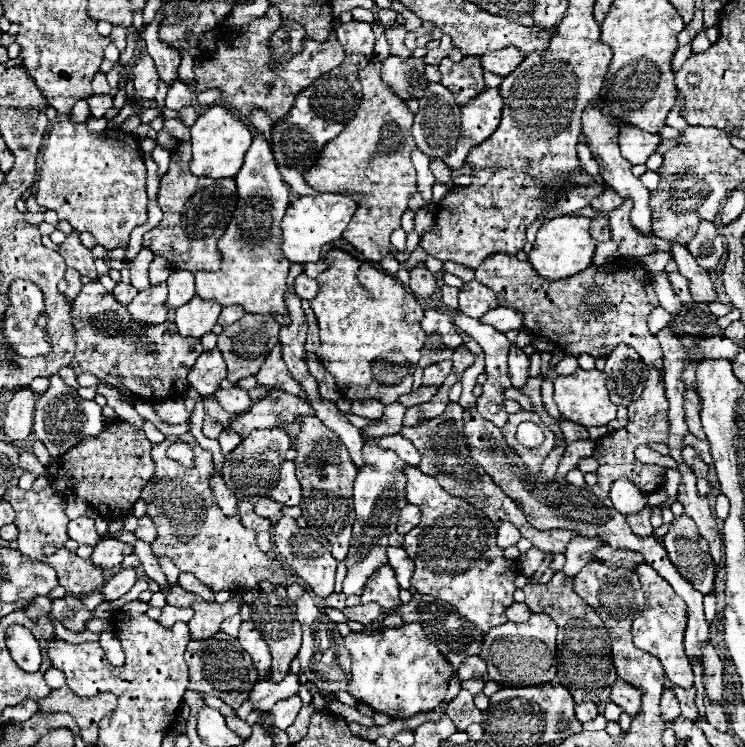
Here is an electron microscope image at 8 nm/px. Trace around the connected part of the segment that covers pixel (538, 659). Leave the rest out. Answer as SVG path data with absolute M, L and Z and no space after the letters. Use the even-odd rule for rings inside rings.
M540 613L530 615L524 623L504 623L492 627L484 639L478 657L488 665L488 679L500 687L528 687L542 685L556 677L556 623L552 617Z

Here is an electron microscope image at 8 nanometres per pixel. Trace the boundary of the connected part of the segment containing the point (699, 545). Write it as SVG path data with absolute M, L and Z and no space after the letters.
M686 515L674 519L670 531L664 535L664 547L672 565L696 591L702 595L714 593L716 563L692 519Z

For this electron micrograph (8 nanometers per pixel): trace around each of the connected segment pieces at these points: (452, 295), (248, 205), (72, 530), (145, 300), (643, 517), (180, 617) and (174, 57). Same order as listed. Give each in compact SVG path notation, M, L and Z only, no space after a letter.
M442 285L442 301L450 307L450 309L458 309L458 289L456 287L448 287L448 285Z
M256 135L240 173L234 177L238 189L238 201L234 215L218 241L222 265L218 271L196 273L196 295L204 301L216 301L222 307L240 305L246 313L270 313L288 315L284 293L290 261L280 251L282 229L280 221L288 207L288 187L282 181L270 145Z
M78 517L78 519L70 521L68 535L70 535L70 539L78 541L80 545L92 545L94 547L100 541L100 535L94 527L94 519L90 519L90 517Z
M150 285L148 289L140 291L132 303L126 307L130 317L140 323L140 325L158 325L166 321L166 305L164 305L164 297L166 297L166 285Z
M646 507L646 509L642 509L640 513L636 513L636 515L628 515L626 519L628 519L628 525L632 527L632 531L636 533L636 535L640 535L640 537L650 537L650 535L654 535L654 527L650 525L650 507Z
M166 605L162 609L162 615L158 619L160 625L164 625L166 629L172 627L176 621L182 621L182 623L188 623L192 619L192 609L178 609L178 607L172 607L172 605Z
M160 7L156 11L156 17L144 27L142 37L146 41L146 49L148 49L150 57L156 63L160 79L166 81L166 83L172 83L176 79L176 69L180 65L180 53L174 47L162 43L162 39L160 39L162 21L164 21L164 9Z

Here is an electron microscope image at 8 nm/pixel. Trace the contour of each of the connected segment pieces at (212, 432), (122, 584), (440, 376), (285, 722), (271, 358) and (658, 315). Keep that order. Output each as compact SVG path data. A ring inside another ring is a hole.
M206 415L203 421L203 434L211 439L217 439L223 426L216 419Z
M122 569L100 589L100 593L104 595L104 601L116 601L116 599L124 597L132 589L134 583L136 583L134 569Z
M450 359L440 361L436 365L430 365L430 367L424 369L424 381L422 383L424 385L442 385L444 379L448 377L450 369L452 369L452 361Z
M292 697L288 701L278 701L272 709L270 709L270 717L272 717L272 727L278 729L286 729L294 723L298 711L302 707L300 697Z
M280 343L272 349L272 353L266 357L264 365L260 367L260 371L256 373L256 381L258 385L262 385L264 389L272 391L272 389L282 389L286 393L292 393L300 399L306 399L306 393L302 389L302 385L292 377L292 373L288 371L288 367L282 361L280 355Z
M661 306L653 309L648 317L648 327L653 335L656 335L661 329L671 321L671 316L668 312L664 312Z

